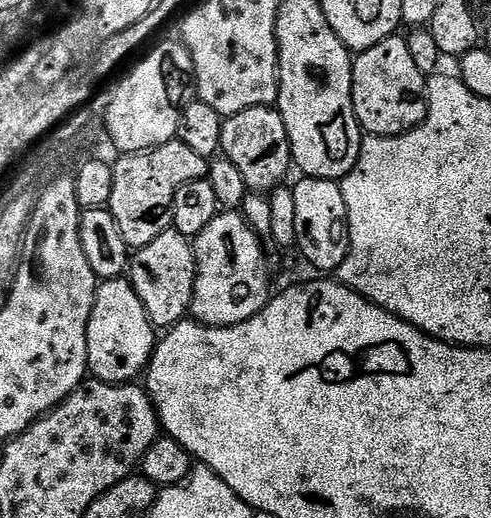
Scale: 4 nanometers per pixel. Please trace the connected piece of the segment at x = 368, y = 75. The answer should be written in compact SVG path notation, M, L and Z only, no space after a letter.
M400 34L387 37L379 41L379 45L360 52L353 59L353 108L355 117L361 123L362 132L370 135L402 135L419 126L425 120L429 108L425 102L426 82L427 77L419 73L411 58L408 38Z

